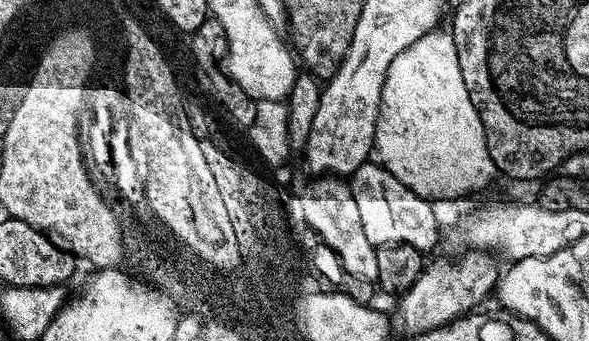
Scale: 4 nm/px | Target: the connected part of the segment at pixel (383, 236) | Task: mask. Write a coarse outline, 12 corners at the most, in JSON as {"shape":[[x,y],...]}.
{"shape":[[381,163],[348,183],[370,244],[437,244],[438,216]]}

